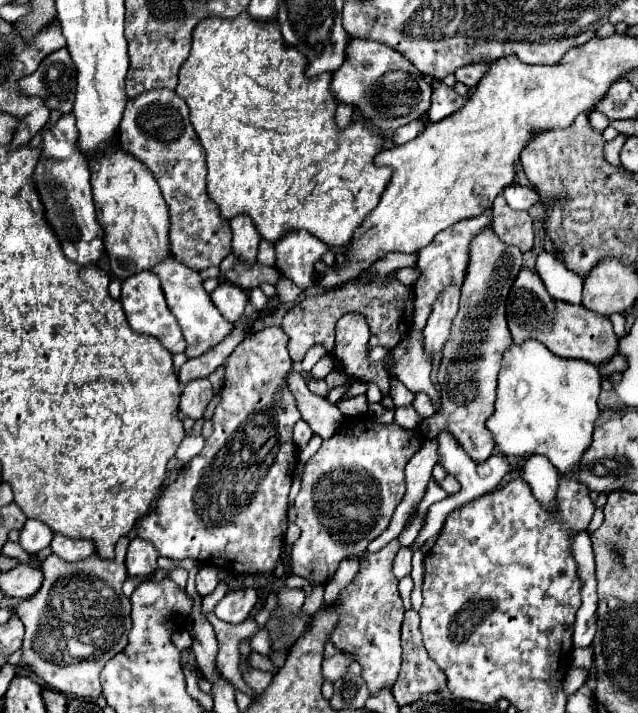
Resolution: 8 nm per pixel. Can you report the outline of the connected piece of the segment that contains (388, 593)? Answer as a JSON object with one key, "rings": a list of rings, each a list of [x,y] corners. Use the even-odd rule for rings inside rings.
{"rings":[[[399,538],[391,540],[377,554],[367,554],[361,562],[361,570],[355,580],[341,590],[339,596],[339,622],[331,642],[345,652],[357,656],[363,666],[363,680],[367,682],[371,694],[379,692],[383,686],[393,686],[401,666],[401,620],[403,620],[403,600],[397,590],[397,578],[393,574],[393,558],[399,552]]]}

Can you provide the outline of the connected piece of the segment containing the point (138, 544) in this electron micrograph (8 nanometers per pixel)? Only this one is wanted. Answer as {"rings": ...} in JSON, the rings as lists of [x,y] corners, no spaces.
{"rings":[[[133,538],[129,548],[127,548],[127,558],[125,558],[125,566],[127,566],[127,574],[129,576],[151,576],[157,568],[157,558],[159,552],[155,552],[155,546],[143,538]]]}

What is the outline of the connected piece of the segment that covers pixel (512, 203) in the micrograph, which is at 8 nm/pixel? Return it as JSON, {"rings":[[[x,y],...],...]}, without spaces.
{"rings":[[[521,184],[505,186],[501,196],[507,200],[509,208],[513,208],[513,210],[529,210],[533,204],[539,202],[539,194],[533,188],[521,186]]]}

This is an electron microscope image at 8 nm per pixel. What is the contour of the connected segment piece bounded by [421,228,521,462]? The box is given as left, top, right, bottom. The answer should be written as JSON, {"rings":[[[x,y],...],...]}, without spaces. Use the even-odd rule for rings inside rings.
{"rings":[[[491,228],[471,244],[471,266],[467,268],[467,280],[461,288],[459,312],[453,324],[453,338],[443,348],[439,368],[439,392],[441,408],[421,422],[421,432],[435,436],[435,432],[451,432],[463,446],[473,462],[485,462],[493,454],[493,440],[485,428],[485,420],[491,416],[495,404],[495,388],[499,374],[501,354],[513,344],[505,320],[505,300],[509,288],[521,270],[521,252],[515,246],[507,246],[493,234]]]}

